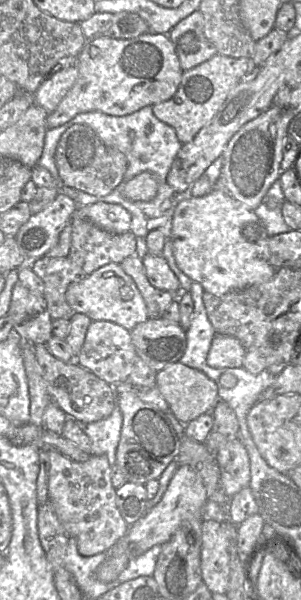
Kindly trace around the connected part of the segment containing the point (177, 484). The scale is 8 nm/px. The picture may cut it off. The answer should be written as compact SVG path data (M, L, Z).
M180 465L175 471L162 499L144 516L129 526L127 533L109 550L107 559L99 566L96 576L105 583L116 581L131 559L143 554L154 545L164 544L185 518L203 519L203 507L208 501L200 476L189 466Z

